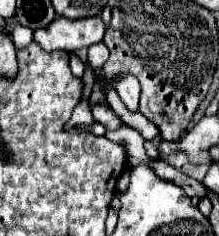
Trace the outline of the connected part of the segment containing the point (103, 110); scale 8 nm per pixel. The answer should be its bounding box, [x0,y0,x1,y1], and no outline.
[91,105,123,130]

